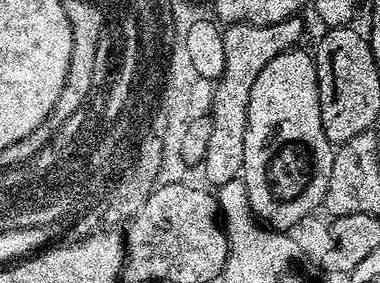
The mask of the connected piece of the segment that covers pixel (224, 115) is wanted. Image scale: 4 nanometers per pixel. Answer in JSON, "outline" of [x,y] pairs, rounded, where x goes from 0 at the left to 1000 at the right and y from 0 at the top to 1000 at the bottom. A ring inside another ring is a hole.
{"outline":[[[779,57],[739,71],[729,85],[697,85],[695,92],[621,78],[587,106],[592,240],[563,293],[563,332],[550,399],[561,459],[529,569],[537,629],[532,640],[547,661],[574,664],[632,625],[645,565],[645,424],[650,420],[655,325],[666,325],[676,254],[687,254],[687,240],[697,240],[697,226],[708,226],[718,198],[789,159],[787,131],[797,120],[792,67],[795,60]]]}

